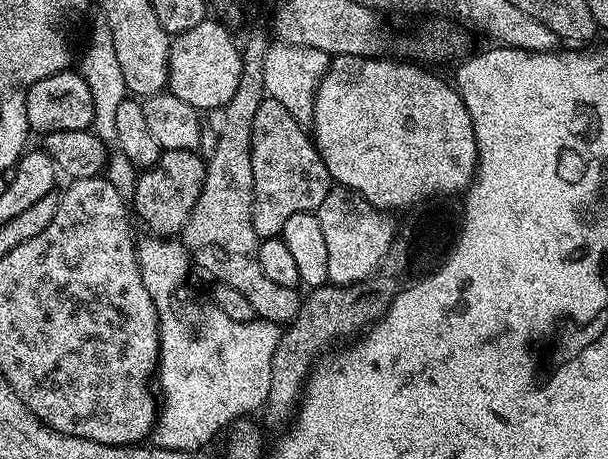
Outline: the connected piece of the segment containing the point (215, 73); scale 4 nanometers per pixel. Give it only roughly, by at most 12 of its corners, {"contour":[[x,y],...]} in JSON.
{"contour":[[229,26],[175,34],[167,92],[223,110],[244,66]]}

